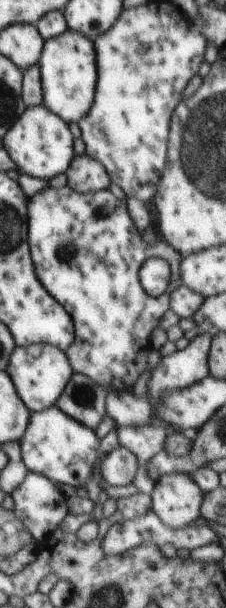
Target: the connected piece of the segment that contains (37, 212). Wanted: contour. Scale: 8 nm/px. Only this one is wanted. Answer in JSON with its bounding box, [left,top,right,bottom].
[28,184,183,391]

